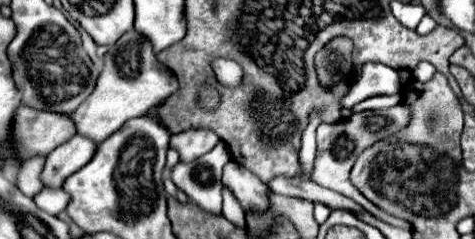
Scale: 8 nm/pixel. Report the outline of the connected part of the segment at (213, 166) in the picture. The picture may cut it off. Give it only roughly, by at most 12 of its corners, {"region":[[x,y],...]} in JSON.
{"region":[[220,142],[190,164],[178,162],[172,180],[208,214],[222,210],[222,166]]}

